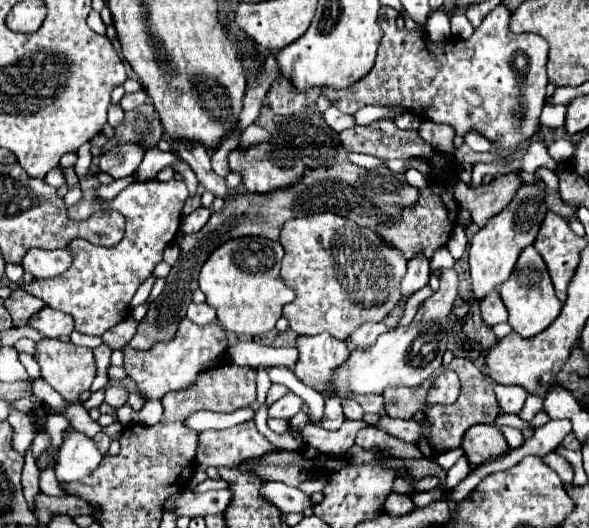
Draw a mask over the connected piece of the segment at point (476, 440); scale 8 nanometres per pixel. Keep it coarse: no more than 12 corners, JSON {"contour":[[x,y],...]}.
{"contour":[[473,425],[463,437],[471,465],[509,451],[495,425]]}

